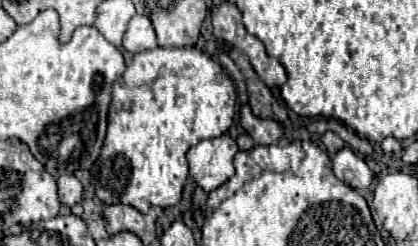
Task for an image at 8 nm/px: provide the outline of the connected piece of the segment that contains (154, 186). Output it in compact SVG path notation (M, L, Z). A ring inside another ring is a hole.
M196 46L192 48L154 48L154 50L146 50L146 52L138 52L130 66L126 68L124 76L122 76L122 82L116 82L112 86L112 104L110 104L110 114L108 114L108 132L106 132L106 140L104 140L104 146L102 146L102 152L98 156L98 160L94 162L94 166L90 168L90 184L94 186L94 192L98 196L98 200L104 204L104 206L110 206L110 204L116 204L116 198L120 204L128 204L132 208L136 208L138 212L146 214L152 206L160 206L160 208L168 208L168 206L174 206L180 202L182 198L182 188L186 184L186 178L188 178L188 160L186 160L186 152L190 146L198 144L200 140L206 140L206 138L216 138L216 136L222 136L232 120L234 120L234 110L236 110L236 90L234 90L234 84L230 80L230 76L224 72L222 64L214 58L210 58L208 54L204 54L202 50L198 50Z

